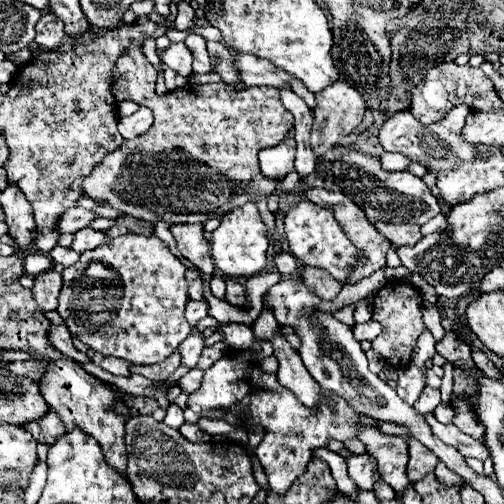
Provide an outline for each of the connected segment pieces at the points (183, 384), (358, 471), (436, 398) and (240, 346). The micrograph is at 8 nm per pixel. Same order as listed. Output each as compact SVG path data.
M190 370L186 376L180 378L178 386L182 388L184 394L192 394L194 390L200 388L200 382L202 382L202 370Z
M354 454L346 458L348 464L348 474L350 478L356 482L358 488L362 490L372 490L374 482L380 478L380 474L376 472L376 458L366 454Z
M426 386L426 388L422 390L422 394L420 394L420 398L416 400L414 408L416 408L418 412L422 412L422 414L430 414L430 412L434 412L434 408L436 408L438 404L440 404L440 390Z
M224 324L224 342L228 346L232 346L234 350L248 350L254 344L254 334L252 330L248 330L244 324Z

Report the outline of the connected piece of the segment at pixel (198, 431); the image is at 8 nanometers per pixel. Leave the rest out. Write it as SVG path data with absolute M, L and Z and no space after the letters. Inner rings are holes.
M184 424L182 428L180 428L180 432L190 440L190 442L210 442L212 440L212 436L210 434L206 434L198 424Z

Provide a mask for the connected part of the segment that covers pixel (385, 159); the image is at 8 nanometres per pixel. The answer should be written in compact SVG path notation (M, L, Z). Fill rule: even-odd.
M382 154L380 156L380 166L386 168L388 172L394 172L394 170L406 170L406 166L410 164L408 158L400 156L400 154Z

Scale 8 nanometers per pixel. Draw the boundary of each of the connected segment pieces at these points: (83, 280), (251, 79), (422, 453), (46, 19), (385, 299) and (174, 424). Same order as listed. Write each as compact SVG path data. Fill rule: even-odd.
M126 234L120 238L112 238L108 240L108 244L84 252L76 264L64 268L58 314L64 318L72 336L76 336L102 356L116 356L126 360L128 364L158 364L168 358L190 334L190 324L184 318L184 308L188 302L188 284L184 272L184 264L156 236L146 238L138 234Z
M236 52L234 64L246 86L274 86L280 90L280 84L288 84L288 88L292 88L292 92L296 92L308 104L310 110L316 108L314 94L300 80L296 80L296 76L290 76L286 70L274 66L272 62L260 60L252 54Z
M408 438L408 446L410 446L410 450L408 450L410 460L408 460L406 474L408 474L408 480L414 484L420 478L424 478L428 472L434 472L436 464L438 464L438 456L434 452L430 452L428 448L424 448L424 444L420 444L414 438Z
M44 12L36 24L38 46L44 50L52 50L58 48L62 40L64 40L64 24L60 24L60 20L56 20L52 12Z
M388 282L374 298L372 304L372 320L384 324L382 334L372 340L372 348L392 366L406 366L410 362L410 354L418 336L424 332L422 320L422 296L410 282Z
M170 404L170 408L166 410L164 424L166 424L166 426L170 426L170 428L180 428L180 426L184 424L184 414L182 414L182 408L178 408L176 404Z

